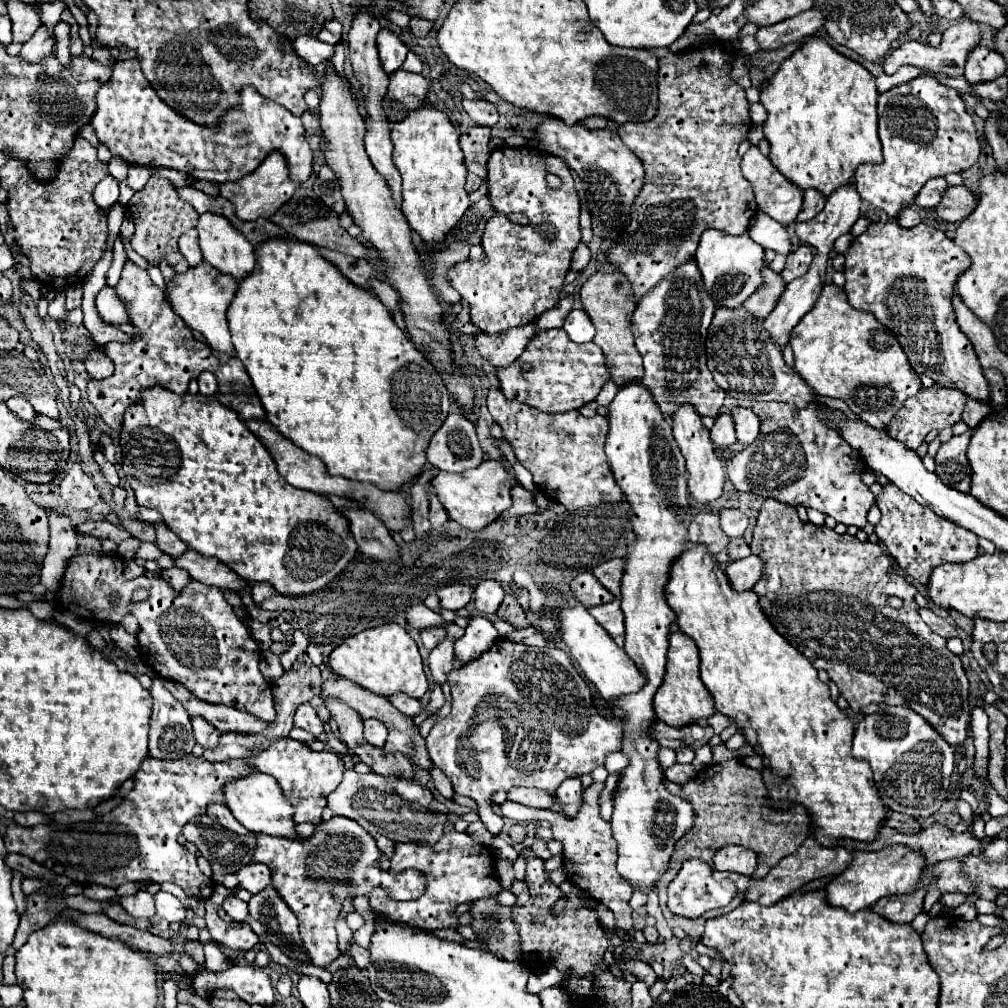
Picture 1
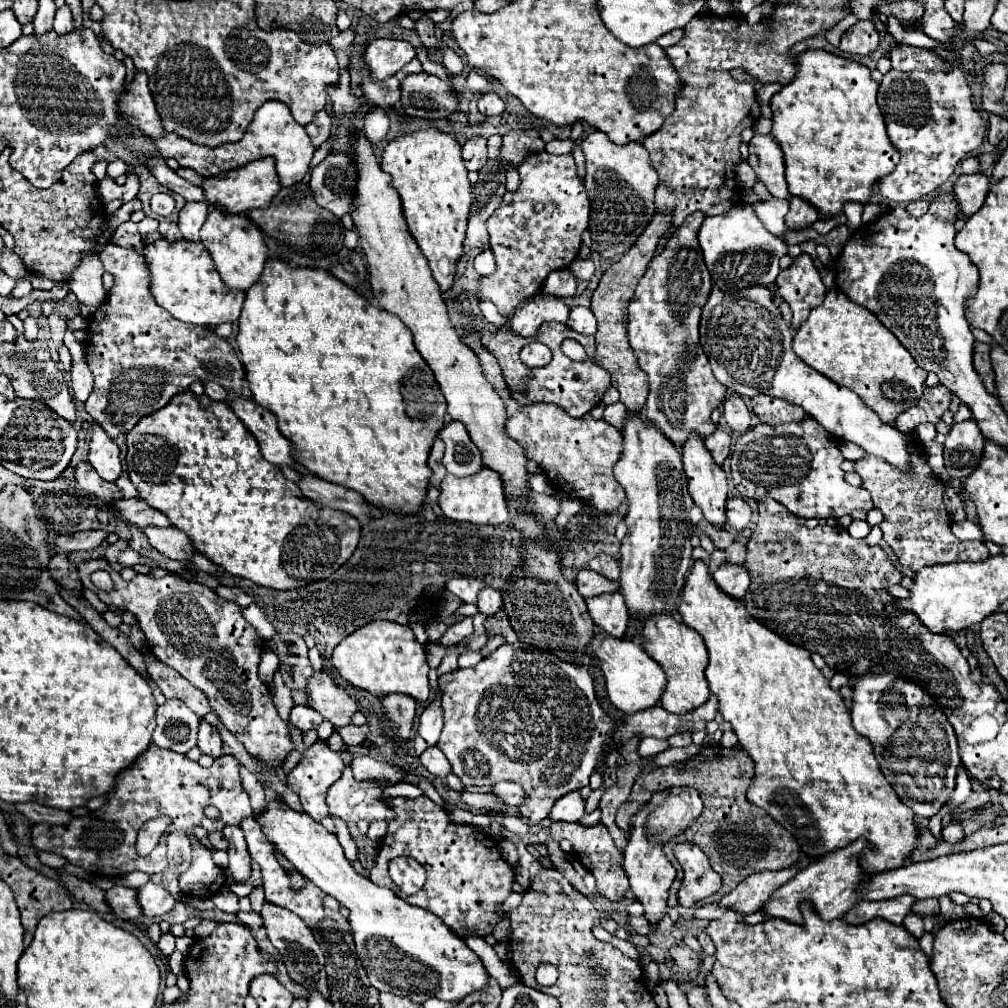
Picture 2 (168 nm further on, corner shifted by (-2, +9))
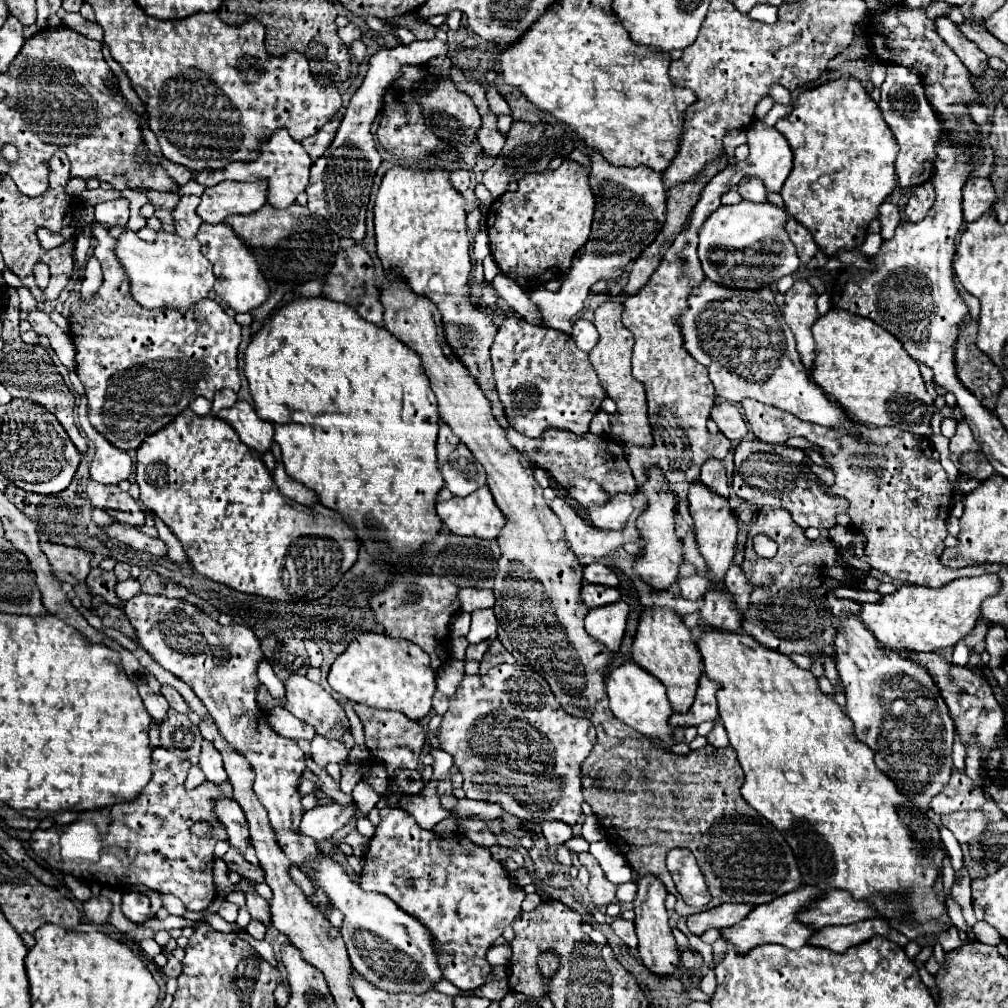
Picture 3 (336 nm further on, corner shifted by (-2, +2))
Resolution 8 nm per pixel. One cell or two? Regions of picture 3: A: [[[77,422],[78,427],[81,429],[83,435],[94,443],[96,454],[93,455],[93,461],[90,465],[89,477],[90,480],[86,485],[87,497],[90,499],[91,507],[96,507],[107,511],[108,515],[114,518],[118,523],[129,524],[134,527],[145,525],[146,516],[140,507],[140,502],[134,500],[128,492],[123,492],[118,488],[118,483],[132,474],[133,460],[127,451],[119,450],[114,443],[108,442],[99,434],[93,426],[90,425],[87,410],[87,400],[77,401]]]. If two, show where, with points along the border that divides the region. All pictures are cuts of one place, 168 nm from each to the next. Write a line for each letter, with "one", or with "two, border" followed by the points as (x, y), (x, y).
A: two, border (90, 479), (103, 484), (117, 485)

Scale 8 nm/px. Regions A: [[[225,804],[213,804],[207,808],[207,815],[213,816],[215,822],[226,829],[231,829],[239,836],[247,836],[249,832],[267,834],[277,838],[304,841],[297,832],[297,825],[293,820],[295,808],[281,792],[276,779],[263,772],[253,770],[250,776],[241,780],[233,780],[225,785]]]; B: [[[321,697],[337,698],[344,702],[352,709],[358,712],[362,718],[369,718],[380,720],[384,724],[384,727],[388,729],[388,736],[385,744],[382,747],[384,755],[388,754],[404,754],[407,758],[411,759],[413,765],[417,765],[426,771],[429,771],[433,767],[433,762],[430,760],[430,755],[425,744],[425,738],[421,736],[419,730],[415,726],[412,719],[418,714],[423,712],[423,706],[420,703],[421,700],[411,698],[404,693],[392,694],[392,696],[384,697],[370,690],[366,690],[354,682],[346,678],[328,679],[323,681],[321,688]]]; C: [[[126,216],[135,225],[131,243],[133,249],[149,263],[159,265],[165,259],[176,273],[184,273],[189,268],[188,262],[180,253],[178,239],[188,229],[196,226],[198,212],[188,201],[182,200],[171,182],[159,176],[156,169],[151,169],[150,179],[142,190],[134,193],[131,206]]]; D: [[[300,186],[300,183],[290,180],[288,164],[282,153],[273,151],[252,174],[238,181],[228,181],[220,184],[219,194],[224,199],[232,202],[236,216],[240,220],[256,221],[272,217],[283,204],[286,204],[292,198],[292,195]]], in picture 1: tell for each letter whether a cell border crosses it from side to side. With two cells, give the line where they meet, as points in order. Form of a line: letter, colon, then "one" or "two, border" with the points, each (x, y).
A: two, border (225, 804), (236, 818), (249, 831)
B: two, border (388, 697), (387, 699), (401, 713), (411, 719)
C: one
D: one

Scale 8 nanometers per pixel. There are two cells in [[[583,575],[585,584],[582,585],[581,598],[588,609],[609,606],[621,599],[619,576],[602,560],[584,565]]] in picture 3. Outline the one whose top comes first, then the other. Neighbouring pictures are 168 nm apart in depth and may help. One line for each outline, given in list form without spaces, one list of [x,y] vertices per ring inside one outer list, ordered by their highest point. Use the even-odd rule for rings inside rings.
[[[602,560],[584,565],[583,575],[585,583],[594,585],[619,587],[619,583],[621,582],[619,576],[611,569],[611,567],[605,565]]]
[[[585,583],[582,585],[581,598],[588,609],[609,606],[621,599],[622,590],[619,587],[608,587]]]

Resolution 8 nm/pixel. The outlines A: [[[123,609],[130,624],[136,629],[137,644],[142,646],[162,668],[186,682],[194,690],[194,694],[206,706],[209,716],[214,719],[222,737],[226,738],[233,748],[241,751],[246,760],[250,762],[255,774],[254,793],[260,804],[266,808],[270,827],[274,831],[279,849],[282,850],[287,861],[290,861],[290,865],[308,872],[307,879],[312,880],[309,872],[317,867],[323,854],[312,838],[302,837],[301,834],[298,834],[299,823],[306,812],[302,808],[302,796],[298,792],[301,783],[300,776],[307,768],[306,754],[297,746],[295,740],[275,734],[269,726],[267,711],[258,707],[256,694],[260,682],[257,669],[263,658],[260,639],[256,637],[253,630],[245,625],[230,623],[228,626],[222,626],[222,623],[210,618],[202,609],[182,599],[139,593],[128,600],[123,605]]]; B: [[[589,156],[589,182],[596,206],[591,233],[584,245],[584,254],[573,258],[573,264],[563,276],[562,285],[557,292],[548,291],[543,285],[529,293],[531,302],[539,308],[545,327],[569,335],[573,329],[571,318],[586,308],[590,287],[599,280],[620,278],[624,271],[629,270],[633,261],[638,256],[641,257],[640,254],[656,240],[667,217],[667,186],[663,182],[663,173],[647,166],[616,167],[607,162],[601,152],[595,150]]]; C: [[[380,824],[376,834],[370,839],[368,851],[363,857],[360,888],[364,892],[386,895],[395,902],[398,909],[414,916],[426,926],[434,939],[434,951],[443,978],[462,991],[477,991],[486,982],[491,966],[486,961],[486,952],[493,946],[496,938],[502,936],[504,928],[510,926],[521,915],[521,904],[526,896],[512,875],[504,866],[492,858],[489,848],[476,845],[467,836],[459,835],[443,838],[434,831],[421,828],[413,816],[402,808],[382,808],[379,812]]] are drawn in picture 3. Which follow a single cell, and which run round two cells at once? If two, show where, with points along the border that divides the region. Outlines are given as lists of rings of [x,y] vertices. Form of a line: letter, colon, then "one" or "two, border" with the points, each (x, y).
A: one
B: one
C: one

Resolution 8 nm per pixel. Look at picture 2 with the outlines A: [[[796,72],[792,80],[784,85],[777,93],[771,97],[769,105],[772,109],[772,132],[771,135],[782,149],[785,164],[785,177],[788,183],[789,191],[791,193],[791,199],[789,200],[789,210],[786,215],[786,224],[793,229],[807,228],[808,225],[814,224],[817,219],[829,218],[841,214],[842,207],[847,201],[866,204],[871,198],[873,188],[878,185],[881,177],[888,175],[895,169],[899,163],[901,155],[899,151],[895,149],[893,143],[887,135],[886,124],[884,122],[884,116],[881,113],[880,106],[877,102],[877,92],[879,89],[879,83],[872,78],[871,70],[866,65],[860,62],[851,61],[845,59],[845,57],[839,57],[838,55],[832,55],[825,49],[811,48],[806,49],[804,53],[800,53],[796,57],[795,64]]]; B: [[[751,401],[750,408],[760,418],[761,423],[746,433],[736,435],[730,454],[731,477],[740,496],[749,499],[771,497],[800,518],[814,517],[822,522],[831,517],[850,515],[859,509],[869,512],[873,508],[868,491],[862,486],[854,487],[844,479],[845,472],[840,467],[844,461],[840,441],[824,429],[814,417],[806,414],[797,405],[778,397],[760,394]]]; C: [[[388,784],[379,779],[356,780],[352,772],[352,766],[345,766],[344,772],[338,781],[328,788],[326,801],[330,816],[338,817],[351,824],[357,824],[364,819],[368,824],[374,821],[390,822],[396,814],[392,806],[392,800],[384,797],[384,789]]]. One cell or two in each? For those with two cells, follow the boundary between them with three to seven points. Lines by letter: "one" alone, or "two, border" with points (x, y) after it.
A: two, border (791, 196), (800, 196), (807, 200), (819, 212), (821, 217)
B: two, border (807, 414), (800, 419), (781, 423), (761, 422)
C: one

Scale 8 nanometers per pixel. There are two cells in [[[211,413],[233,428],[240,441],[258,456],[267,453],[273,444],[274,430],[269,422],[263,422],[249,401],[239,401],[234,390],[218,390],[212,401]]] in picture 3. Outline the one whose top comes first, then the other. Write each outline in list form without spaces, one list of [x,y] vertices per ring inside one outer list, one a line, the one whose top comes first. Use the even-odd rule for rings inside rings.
[[[228,388],[218,390],[218,393],[213,397],[211,413],[215,415],[220,410],[223,410],[223,408],[230,408],[230,406],[236,404],[236,401],[239,400],[234,390]]]
[[[236,401],[234,406],[223,408],[215,416],[229,424],[238,433],[240,441],[255,450],[258,456],[271,449],[273,427],[259,418],[249,401]]]

